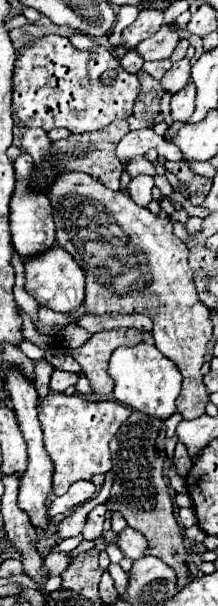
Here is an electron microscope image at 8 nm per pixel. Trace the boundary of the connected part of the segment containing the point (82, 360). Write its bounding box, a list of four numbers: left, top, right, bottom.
[71,329,143,395]

